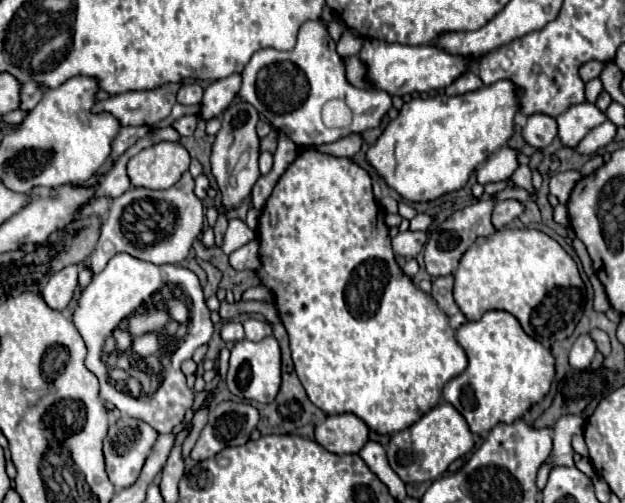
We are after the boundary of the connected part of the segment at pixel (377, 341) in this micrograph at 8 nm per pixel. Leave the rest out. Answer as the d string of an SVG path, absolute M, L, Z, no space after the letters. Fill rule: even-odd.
M301 150L299 156L293 160L293 164L283 172L279 182L275 184L267 204L261 210L255 232L259 238L259 260L261 260L261 266L255 270L255 274L257 274L259 282L273 292L279 318L289 334L289 346L291 346L295 372L297 372L309 400L313 400L313 404L317 404L317 408L321 408L325 414L351 412L351 414L359 416L373 432L393 434L393 432L409 428L427 410L431 410L433 406L437 406L441 402L443 386L467 368L467 356L465 356L463 348L457 344L455 332L447 324L447 316L441 312L437 302L429 294L419 290L397 264L393 248L391 248L389 226L385 224L385 210L373 198L371 176L365 168L355 164L351 158L337 158L331 154L317 152L317 150Z

